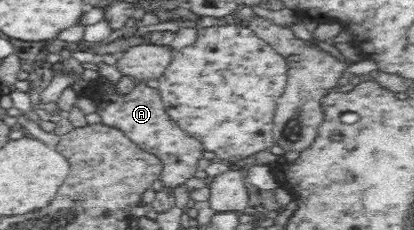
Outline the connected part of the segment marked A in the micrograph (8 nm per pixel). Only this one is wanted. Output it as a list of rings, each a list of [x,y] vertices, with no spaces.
[[[139,82],[129,95],[114,95],[108,91],[106,95],[94,97],[95,111],[102,122],[113,128],[122,130],[143,151],[156,155],[163,163],[163,171],[159,176],[166,187],[175,188],[182,185],[197,171],[197,163],[202,158],[204,147],[192,136],[188,135],[165,110],[158,89]]]

